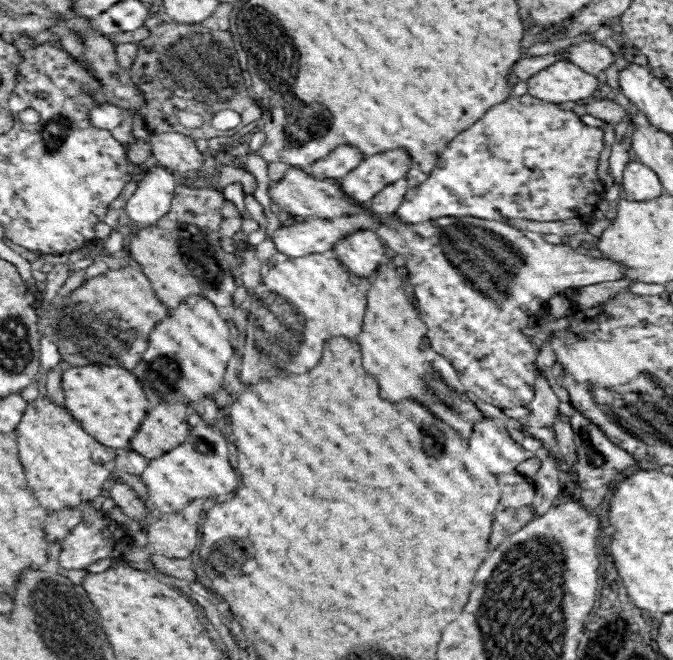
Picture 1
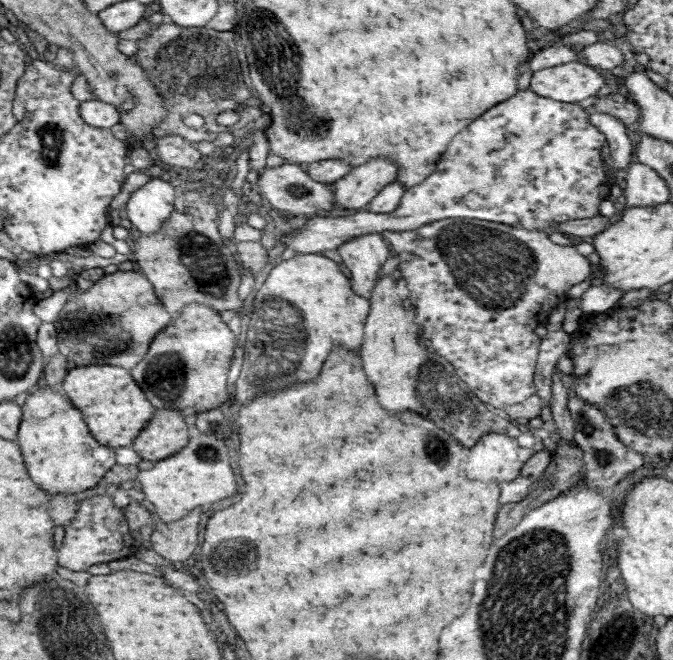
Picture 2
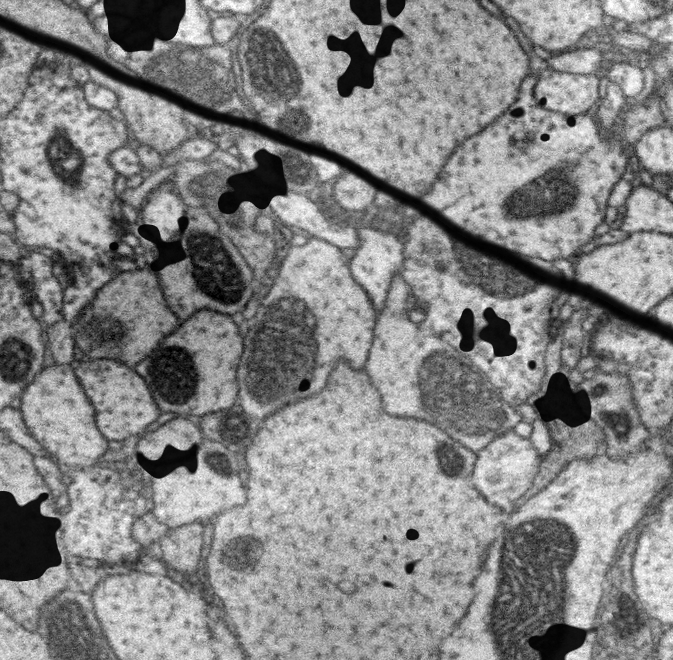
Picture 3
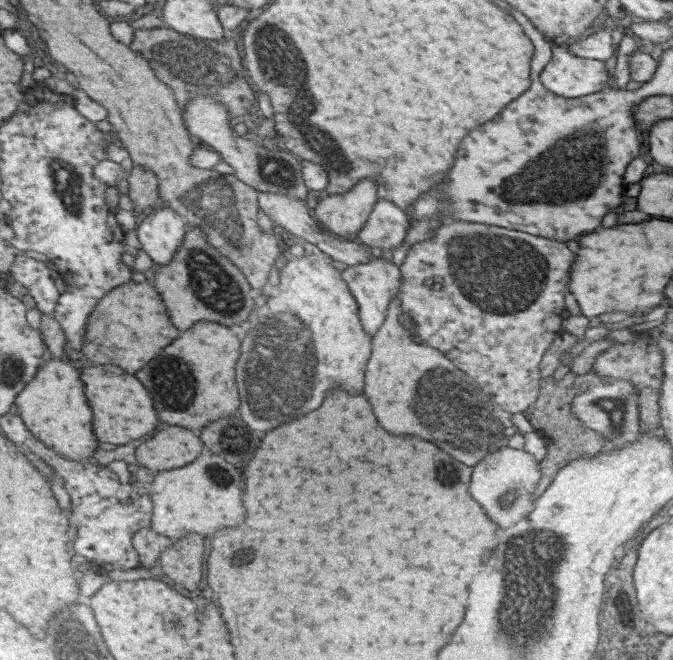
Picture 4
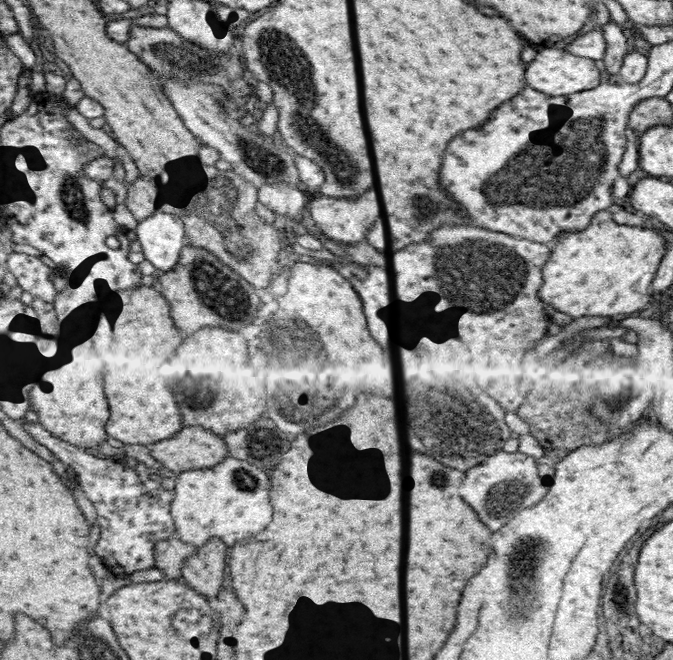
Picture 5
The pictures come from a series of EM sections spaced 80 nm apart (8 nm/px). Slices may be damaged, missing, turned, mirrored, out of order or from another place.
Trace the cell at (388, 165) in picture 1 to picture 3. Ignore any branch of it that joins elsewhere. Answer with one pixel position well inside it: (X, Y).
(355, 190)

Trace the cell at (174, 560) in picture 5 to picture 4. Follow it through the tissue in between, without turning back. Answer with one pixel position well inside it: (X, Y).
(150, 544)

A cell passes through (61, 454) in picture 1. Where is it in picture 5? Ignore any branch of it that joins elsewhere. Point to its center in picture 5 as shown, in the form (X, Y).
(69, 400)

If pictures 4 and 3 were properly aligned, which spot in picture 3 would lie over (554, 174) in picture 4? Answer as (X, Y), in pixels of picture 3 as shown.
(546, 191)

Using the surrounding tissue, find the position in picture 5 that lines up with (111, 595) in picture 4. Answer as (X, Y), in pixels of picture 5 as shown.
(127, 595)

